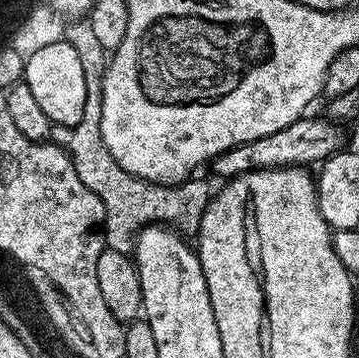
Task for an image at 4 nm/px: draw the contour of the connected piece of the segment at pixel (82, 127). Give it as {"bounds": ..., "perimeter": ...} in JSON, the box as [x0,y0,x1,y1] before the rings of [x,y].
{"bounds":[55,18,213,253],"perimeter":[[[87,18],[70,21],[63,38],[75,49],[82,63],[83,78],[86,79],[86,101],[83,115],[75,126],[56,125],[55,140],[68,153],[79,180],[103,204],[104,226],[102,228],[104,245],[120,253],[134,251],[136,236],[140,229],[154,224],[166,224],[185,236],[196,235],[213,194],[210,184],[193,176],[177,185],[151,183],[123,170],[104,145],[102,134],[102,80],[107,69],[109,56],[100,45],[96,33]]]}

